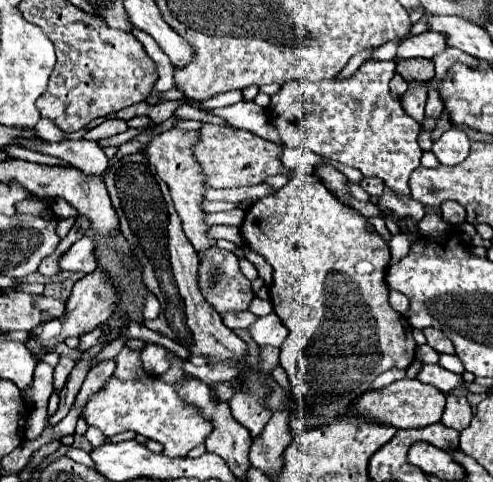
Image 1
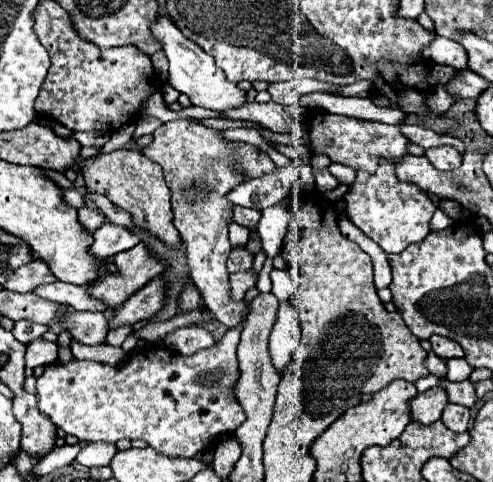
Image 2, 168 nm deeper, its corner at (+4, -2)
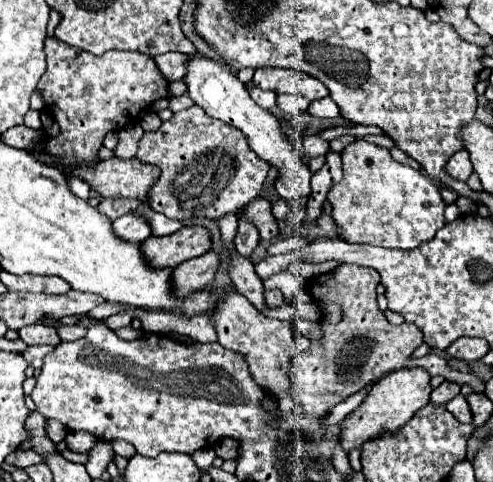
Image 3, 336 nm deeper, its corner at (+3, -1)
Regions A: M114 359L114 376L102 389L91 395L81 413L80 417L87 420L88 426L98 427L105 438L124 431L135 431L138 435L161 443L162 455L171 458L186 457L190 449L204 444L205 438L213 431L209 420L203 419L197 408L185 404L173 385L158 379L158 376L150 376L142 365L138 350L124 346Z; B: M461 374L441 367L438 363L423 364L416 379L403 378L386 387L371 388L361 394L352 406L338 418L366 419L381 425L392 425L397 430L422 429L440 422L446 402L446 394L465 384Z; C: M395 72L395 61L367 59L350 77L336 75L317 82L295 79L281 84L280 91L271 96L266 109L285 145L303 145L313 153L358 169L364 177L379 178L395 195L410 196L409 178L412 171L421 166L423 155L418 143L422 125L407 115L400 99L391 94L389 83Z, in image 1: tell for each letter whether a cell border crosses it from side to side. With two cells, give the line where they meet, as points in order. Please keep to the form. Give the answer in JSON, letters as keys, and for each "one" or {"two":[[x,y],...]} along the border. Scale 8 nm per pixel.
{"A":{"two":[[113,376],[122,380],[139,380],[149,376]]},"B":{"two":[[417,378],[420,382],[436,386],[445,394]]},"C":"one"}

